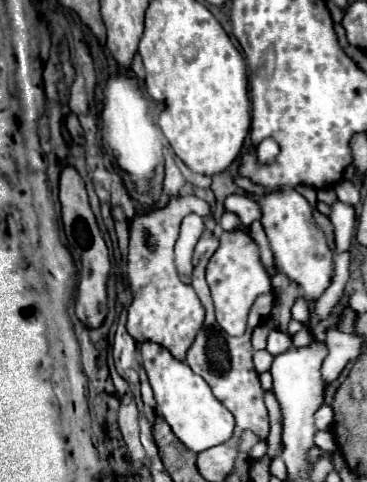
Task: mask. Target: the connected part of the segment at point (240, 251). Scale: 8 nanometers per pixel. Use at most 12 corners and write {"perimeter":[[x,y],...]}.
{"perimeter":[[220,233],[206,281],[216,321],[246,331],[254,299],[270,293],[258,245]]}

